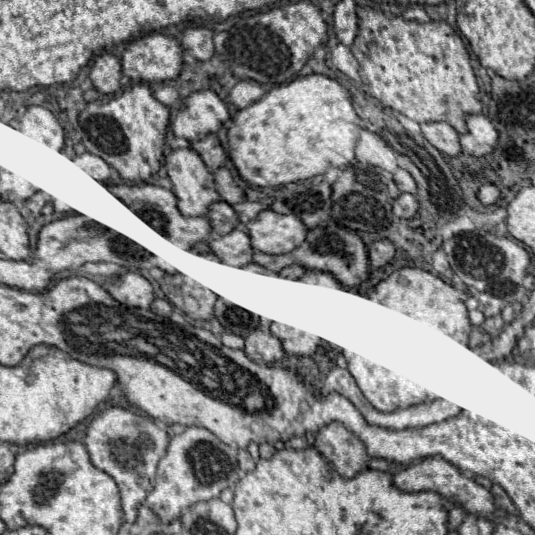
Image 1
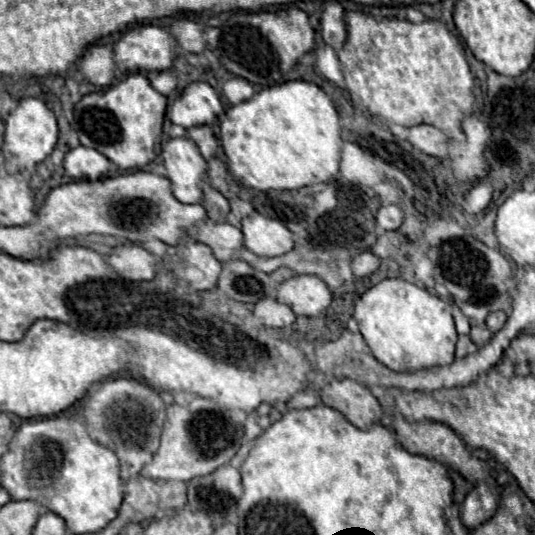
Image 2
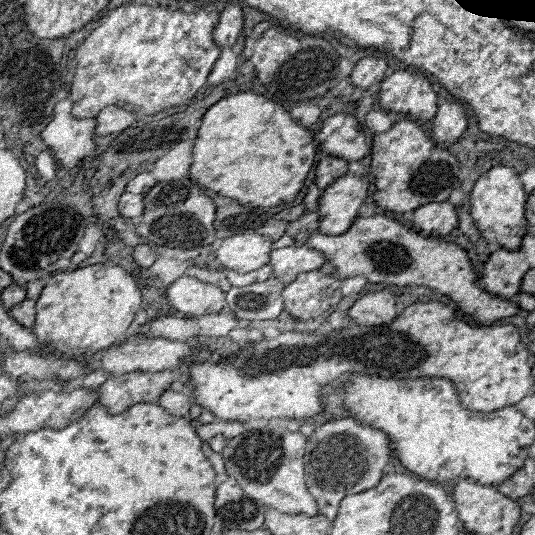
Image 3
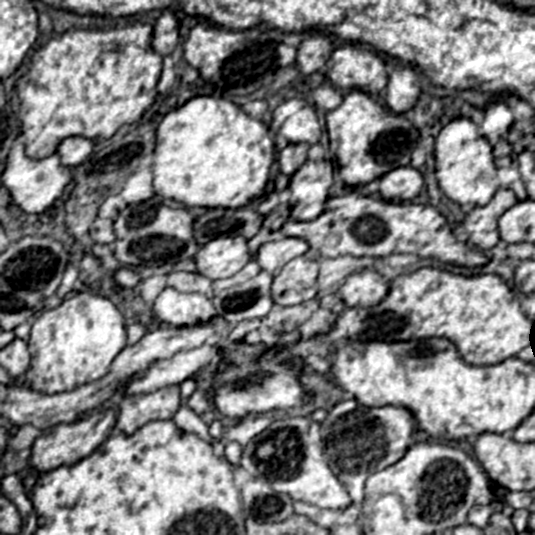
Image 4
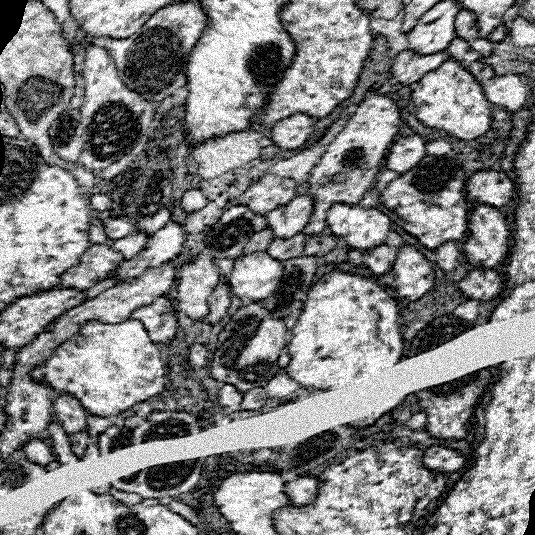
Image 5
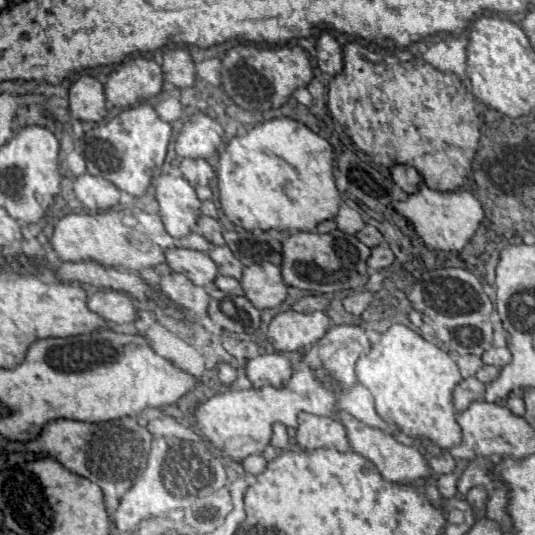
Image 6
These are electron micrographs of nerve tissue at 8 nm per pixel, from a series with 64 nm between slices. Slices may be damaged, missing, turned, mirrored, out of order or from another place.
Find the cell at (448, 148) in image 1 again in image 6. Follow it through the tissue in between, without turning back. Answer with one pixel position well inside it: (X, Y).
(408, 179)

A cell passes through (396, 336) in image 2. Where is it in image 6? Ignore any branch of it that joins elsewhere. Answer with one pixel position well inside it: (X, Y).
(412, 380)

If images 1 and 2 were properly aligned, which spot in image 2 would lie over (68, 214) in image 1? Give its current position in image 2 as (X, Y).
(77, 179)

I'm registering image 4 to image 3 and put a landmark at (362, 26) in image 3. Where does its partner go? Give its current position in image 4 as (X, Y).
(293, 10)

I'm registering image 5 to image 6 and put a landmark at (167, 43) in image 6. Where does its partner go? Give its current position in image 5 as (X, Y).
(510, 280)

